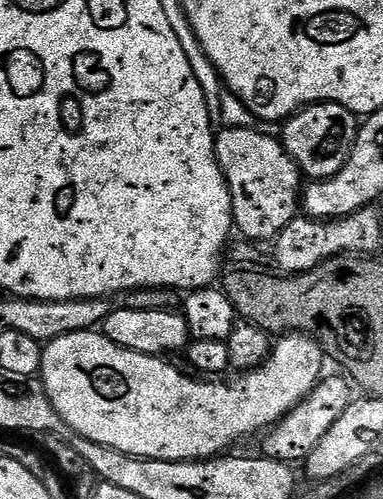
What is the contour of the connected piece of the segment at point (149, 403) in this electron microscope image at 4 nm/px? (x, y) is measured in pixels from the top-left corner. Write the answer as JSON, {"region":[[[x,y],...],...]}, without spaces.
{"region":[[[100,331],[69,333],[63,337],[57,337],[54,341],[45,342],[42,350],[40,380],[52,407],[59,413],[60,419],[67,425],[71,434],[83,437],[84,440],[91,440],[92,443],[102,444],[104,447],[115,449],[126,456],[139,457],[144,460],[205,461],[208,457],[217,457],[225,454],[227,451],[233,450],[230,448],[237,441],[242,441],[245,437],[252,436],[253,433],[260,432],[259,434],[261,434],[263,431],[269,430],[271,427],[277,425],[286,414],[295,409],[318,386],[318,382],[324,373],[324,370],[322,370],[324,354],[321,345],[313,337],[308,337],[300,333],[279,336],[273,342],[270,356],[266,358],[266,362],[259,365],[257,369],[252,369],[238,375],[238,378],[231,385],[226,381],[222,381],[226,379],[199,379],[189,372],[186,372],[187,374],[181,373],[176,366],[169,365],[166,361],[169,360],[163,359],[162,357],[153,357],[147,353],[137,353],[131,349],[120,347],[116,343],[112,343],[112,339],[108,339]]]}

